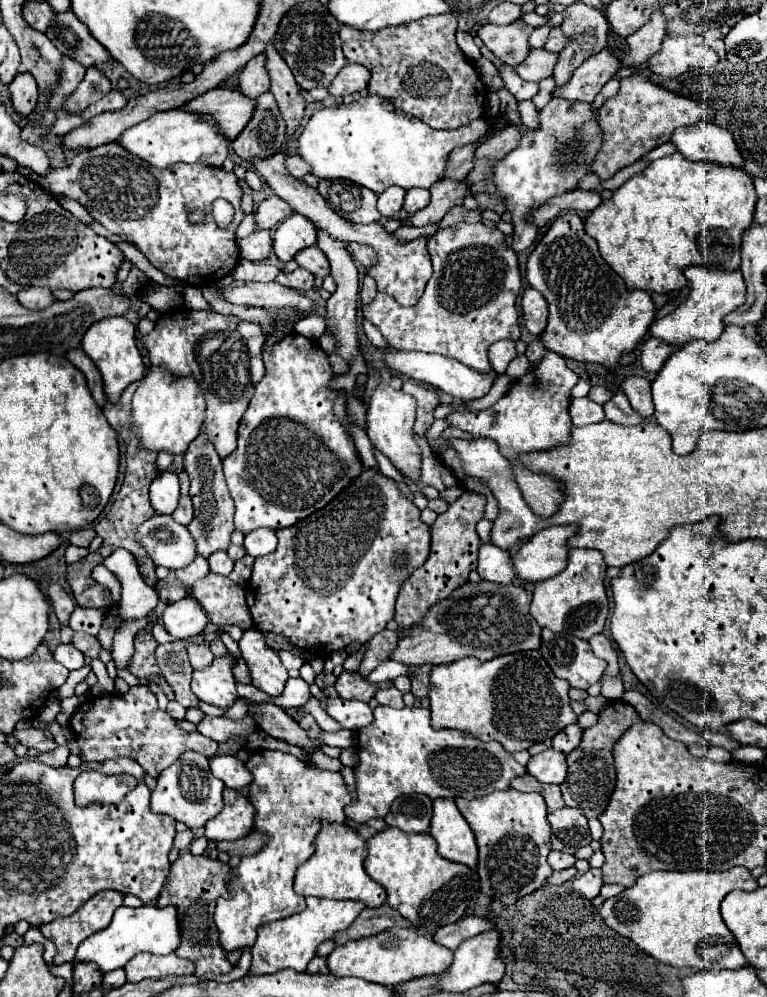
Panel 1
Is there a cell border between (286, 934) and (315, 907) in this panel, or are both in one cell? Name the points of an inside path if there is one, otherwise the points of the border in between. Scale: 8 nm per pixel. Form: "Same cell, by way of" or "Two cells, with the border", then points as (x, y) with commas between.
Same cell, by way of (310, 925)

